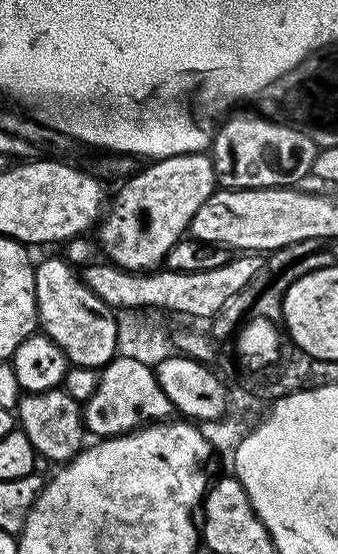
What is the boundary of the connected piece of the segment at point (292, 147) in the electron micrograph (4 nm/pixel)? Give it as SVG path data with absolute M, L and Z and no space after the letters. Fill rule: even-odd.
M232 115L217 128L210 146L216 184L221 189L278 189L292 187L312 172L318 152L317 142L308 133L287 125L284 121L271 121L268 117Z

